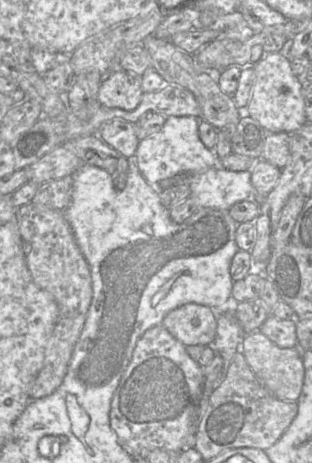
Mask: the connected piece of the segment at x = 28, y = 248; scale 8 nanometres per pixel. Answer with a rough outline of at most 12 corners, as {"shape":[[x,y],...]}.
{"shape":[[63,211],[16,218],[32,279],[57,322],[31,400],[64,379],[92,300],[90,267]]}

